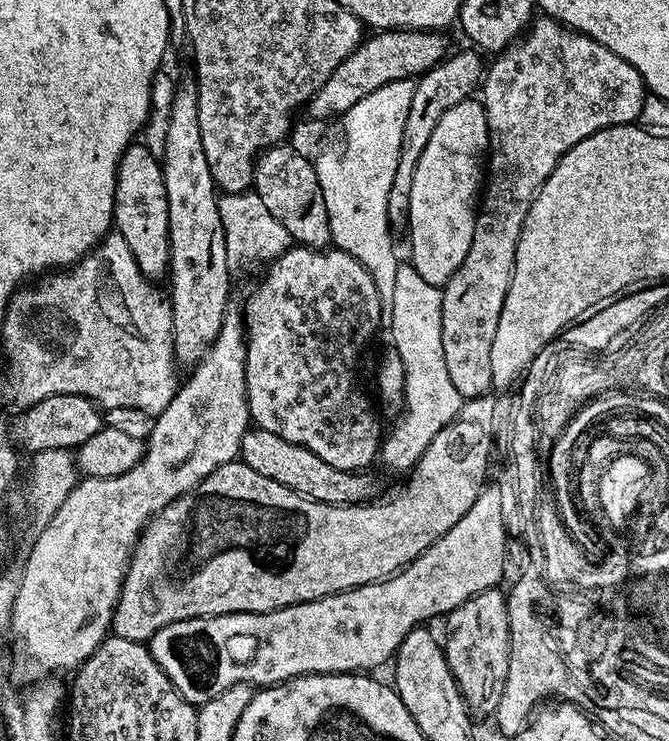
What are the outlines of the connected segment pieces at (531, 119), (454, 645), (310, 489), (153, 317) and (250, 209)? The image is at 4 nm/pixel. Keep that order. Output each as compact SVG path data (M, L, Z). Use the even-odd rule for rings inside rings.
M541 15L533 19L524 35L493 60L496 61L487 65L482 81L490 155L486 160L486 183L478 204L474 238L470 242L470 250L466 250L466 258L462 258L462 266L454 270L442 288L443 357L447 373L464 400L486 396L493 391L490 349L498 330L498 314L502 314L502 302L506 302L506 290L510 290L516 247L526 214L530 214L530 206L542 190L546 178L550 178L562 154L566 154L570 146L582 142L582 138L590 138L590 134L609 128L611 124L639 121L646 99L644 80L638 70L626 62L626 58L618 58L618 54L602 46L602 42L594 42L594 38L559 24L551 16Z
M499 587L488 588L470 597L448 613L448 637L443 637L444 657L464 695L464 703L473 717L491 717L500 705L502 686L510 670L510 618L508 598Z
M252 426L244 433L240 443L239 459L244 461L250 470L258 470L265 478L274 478L274 482L282 482L290 490L323 504L358 504L368 502L377 495L376 480L371 471L347 472L338 470L338 466L330 466L330 462L322 462L318 454L306 450L306 446L298 446L294 442L286 442L278 434L270 434L270 430Z
M109 231L98 246L99 252L100 256L89 254L84 259L76 261L75 264L65 267L63 270L53 271L51 274L37 279L35 281L37 284L33 288L25 287L13 295L6 317L7 323L12 323L12 329L9 330L8 337L4 340L4 356L8 359L8 373L4 376L4 388L8 391L9 398L17 400L20 406L31 406L42 402L42 398L50 398L51 396L78 394L84 396L87 400L94 401L97 406L104 410L107 410L107 408L133 408L136 412L145 412L148 418L155 418L172 401L172 396L178 387L178 379L176 380L178 365L174 350L174 334L172 333L171 303L166 299L165 293L163 296L156 289L159 287L142 274L130 246L126 246L126 238L122 238L120 232Z
M255 191L223 193L218 202L219 217L222 219L223 233L226 235L229 273L237 274L236 272L258 260L270 262L294 246L292 235L282 226L281 220L270 213Z

